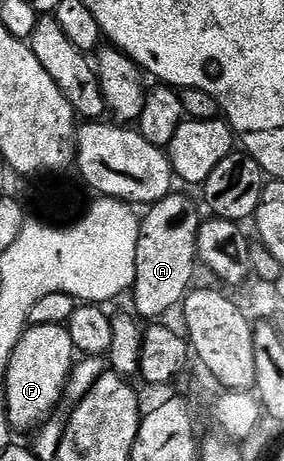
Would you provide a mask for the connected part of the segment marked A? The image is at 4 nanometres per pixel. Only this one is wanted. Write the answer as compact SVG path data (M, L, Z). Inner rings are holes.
M172 191L168 197L156 201L146 210L141 221L137 243L137 275L135 276L134 312L140 318L163 319L171 308L182 306L183 298L192 288L195 265L199 256L200 206L190 201L185 194Z

